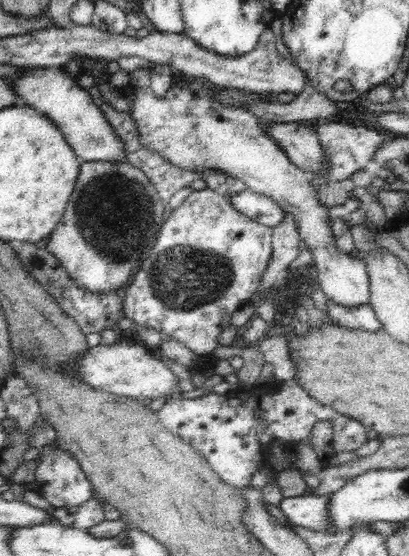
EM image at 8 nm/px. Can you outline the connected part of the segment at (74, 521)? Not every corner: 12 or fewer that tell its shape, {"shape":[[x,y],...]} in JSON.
{"shape":[[92,497],[77,507],[55,509],[67,527],[89,530],[104,520],[101,502]]}

